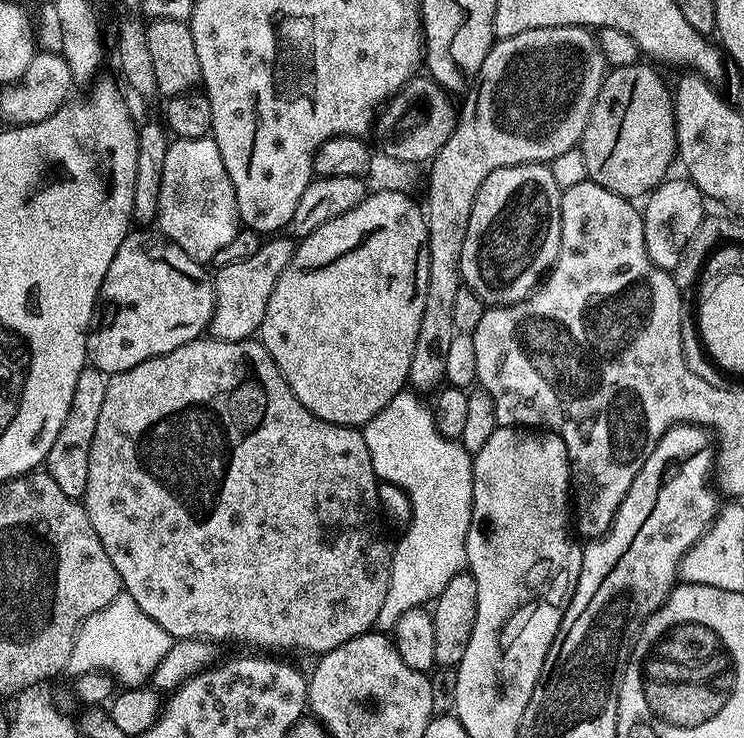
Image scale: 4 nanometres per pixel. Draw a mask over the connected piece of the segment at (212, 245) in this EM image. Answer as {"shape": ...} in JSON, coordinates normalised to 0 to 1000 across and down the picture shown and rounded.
{"shape":[[[284,183],[254,190],[237,187],[227,194],[223,220],[218,225],[218,263],[212,268],[210,298],[215,304],[214,313],[224,324],[250,339],[255,350],[270,355],[284,355],[288,344],[293,344],[293,339],[305,333],[313,325],[315,317],[323,313],[325,305],[315,268],[315,252],[309,247],[309,236],[304,236],[298,209]]]}

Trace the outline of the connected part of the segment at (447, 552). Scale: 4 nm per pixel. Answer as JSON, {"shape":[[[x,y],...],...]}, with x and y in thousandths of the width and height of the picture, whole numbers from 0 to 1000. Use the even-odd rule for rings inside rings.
{"shape":[[[554,528],[530,534],[517,553],[503,561],[503,566],[497,566],[487,580],[492,610],[497,610],[497,626],[507,646],[517,656],[538,661],[548,673],[552,688],[552,698],[546,706],[548,717],[526,744],[524,794],[519,799],[519,816],[513,816],[513,827],[508,827],[505,839],[505,851],[511,854],[531,852],[535,837],[546,832],[546,827],[579,820],[594,799],[599,799],[599,789],[625,774],[629,763],[626,729],[634,695],[634,618],[617,596],[599,593],[589,583],[579,551],[569,547],[558,534]]]}

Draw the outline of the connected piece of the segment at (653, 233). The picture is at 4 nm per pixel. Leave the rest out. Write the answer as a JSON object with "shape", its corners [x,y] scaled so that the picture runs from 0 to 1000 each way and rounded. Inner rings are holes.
{"shape":[[[923,241],[903,243],[888,244],[875,260],[870,262],[864,272],[867,276],[863,276],[868,344],[879,358],[894,366],[911,360],[922,328],[927,328],[933,312],[938,312],[938,306],[946,299],[949,291],[949,283],[946,283],[949,267],[938,257],[938,252]]]}

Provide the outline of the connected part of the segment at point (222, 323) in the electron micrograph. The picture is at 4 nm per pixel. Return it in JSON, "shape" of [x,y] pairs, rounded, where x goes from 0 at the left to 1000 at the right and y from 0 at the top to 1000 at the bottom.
{"shape":[[[376,317],[370,322],[356,324],[347,344],[325,355],[305,358],[302,363],[289,364],[290,419],[282,440],[284,454],[289,459],[320,463],[337,461],[348,451],[358,415],[363,409],[363,398],[368,398],[371,378],[379,371],[379,366],[384,366],[384,360],[392,356],[395,331],[386,318],[383,320]]]}

